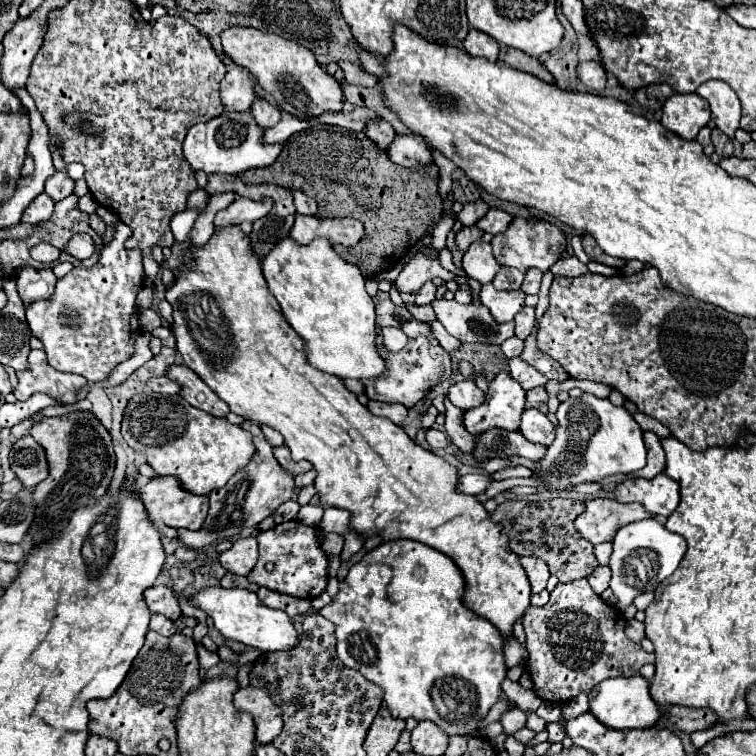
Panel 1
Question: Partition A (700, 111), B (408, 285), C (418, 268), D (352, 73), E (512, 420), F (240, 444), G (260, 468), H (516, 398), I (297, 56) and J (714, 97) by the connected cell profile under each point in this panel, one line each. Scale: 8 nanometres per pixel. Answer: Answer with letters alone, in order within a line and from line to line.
A
B C
D
E H
F
G
I
J

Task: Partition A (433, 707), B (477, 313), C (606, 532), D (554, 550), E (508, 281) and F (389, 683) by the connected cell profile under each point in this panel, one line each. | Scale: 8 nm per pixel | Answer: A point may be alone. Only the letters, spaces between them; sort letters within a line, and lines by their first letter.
A F
B
C
D
E

